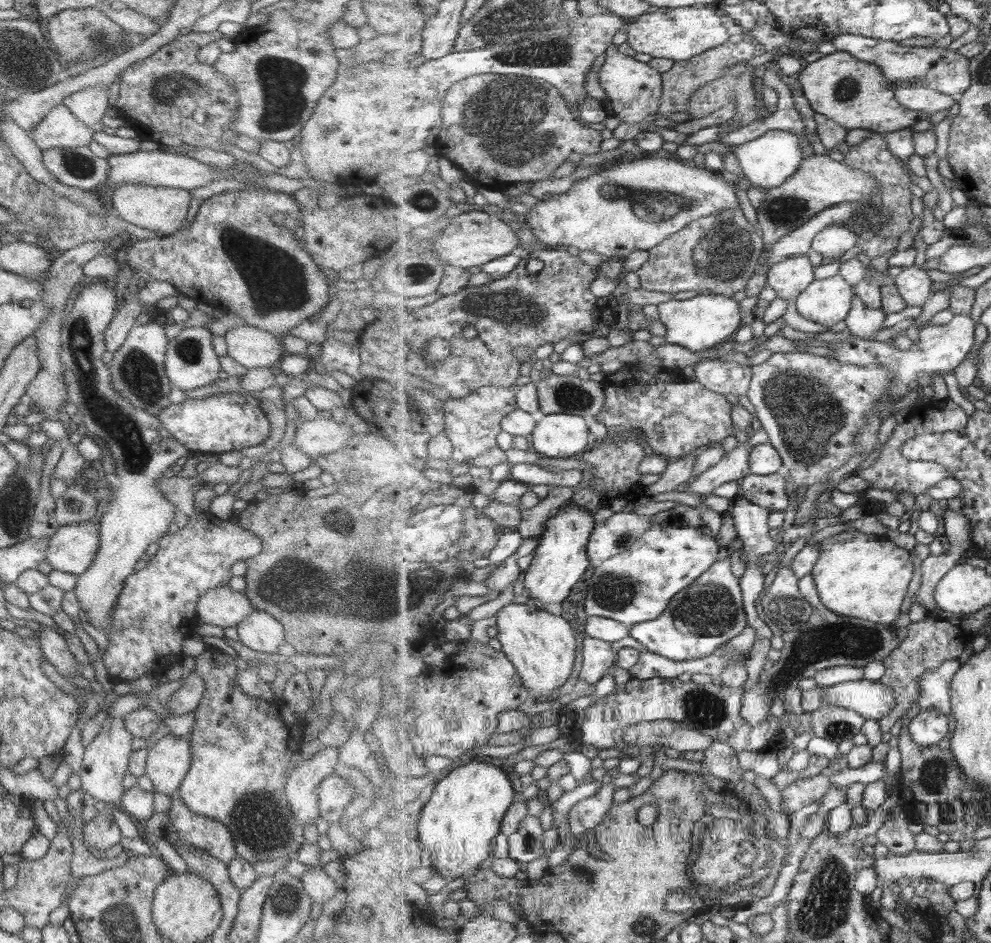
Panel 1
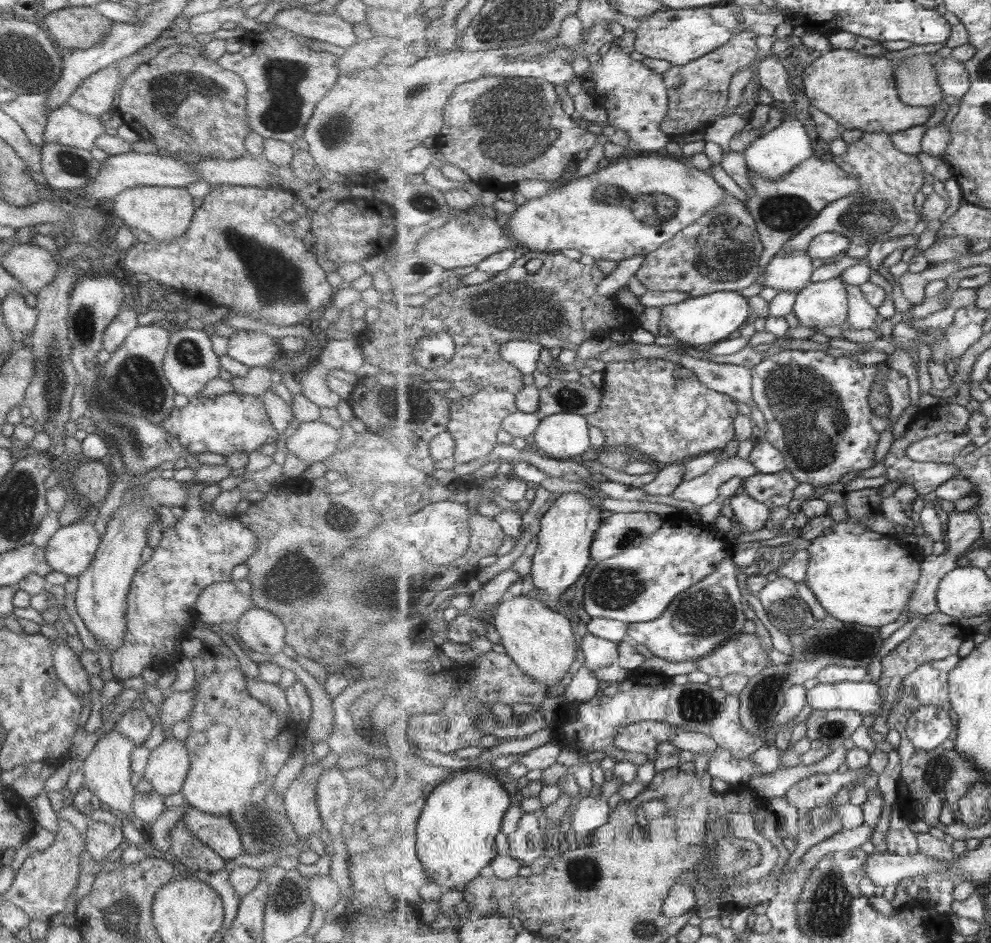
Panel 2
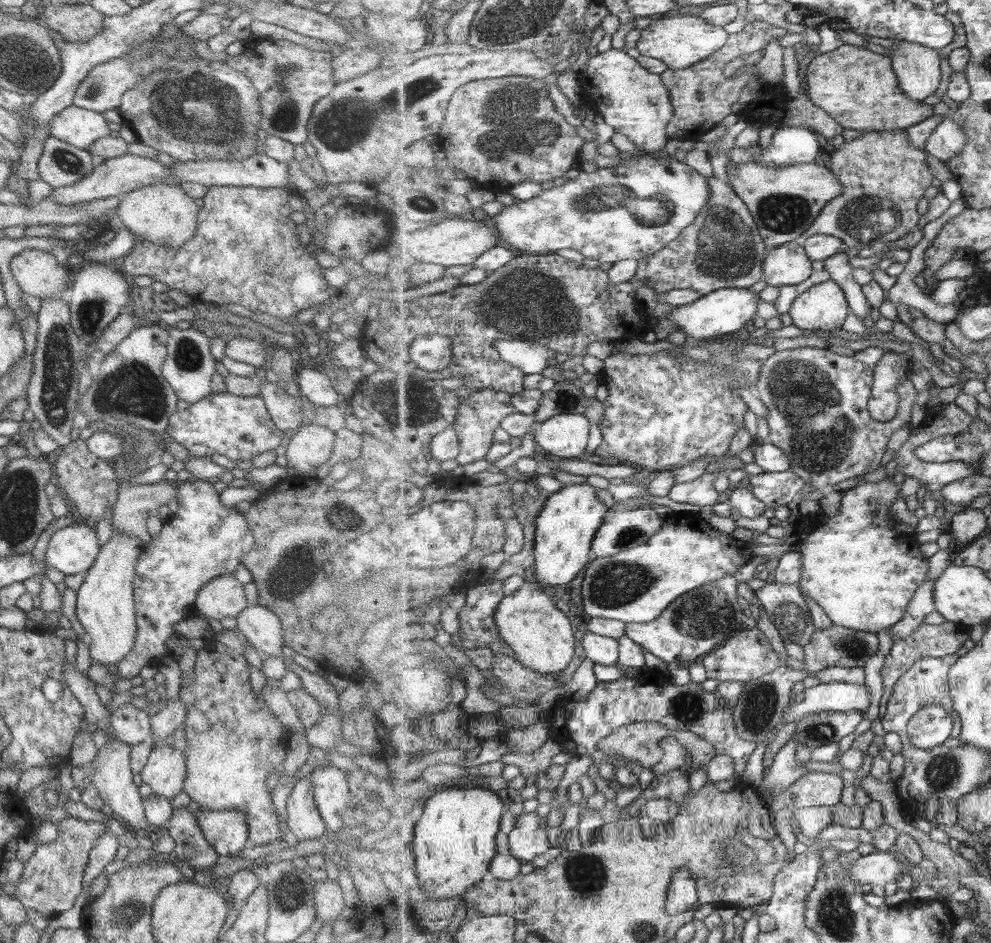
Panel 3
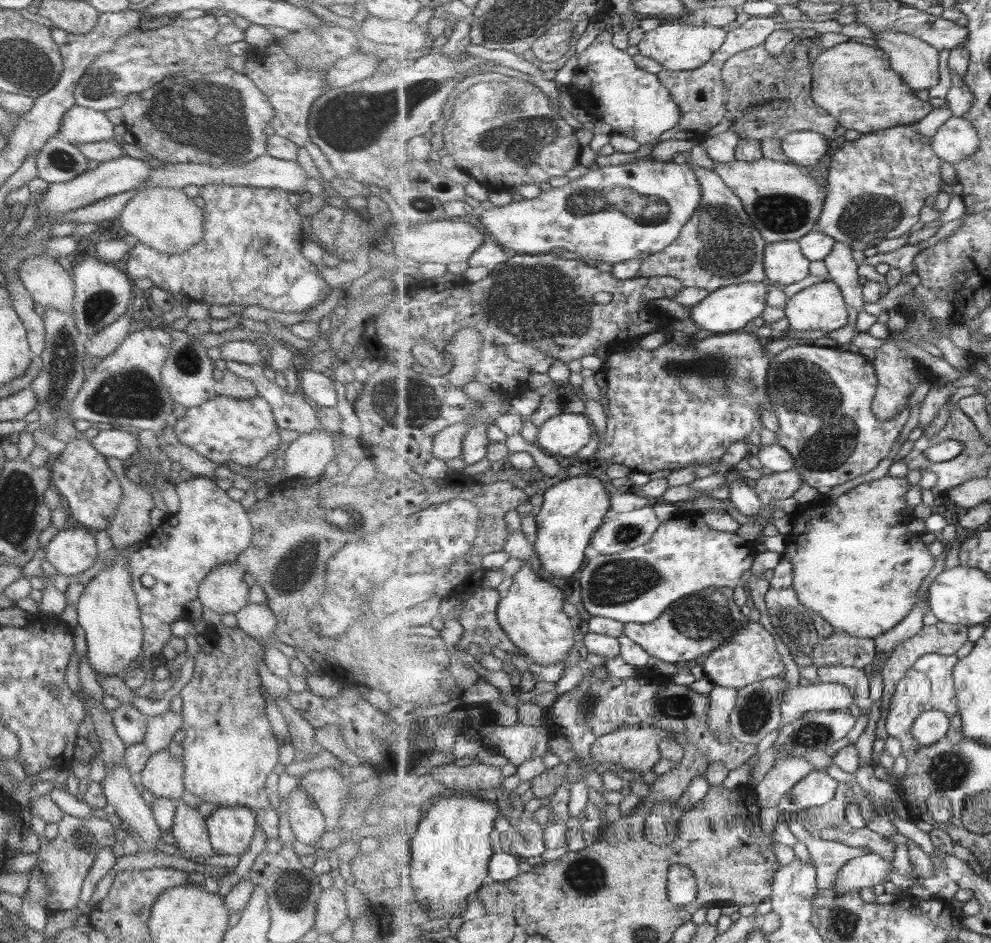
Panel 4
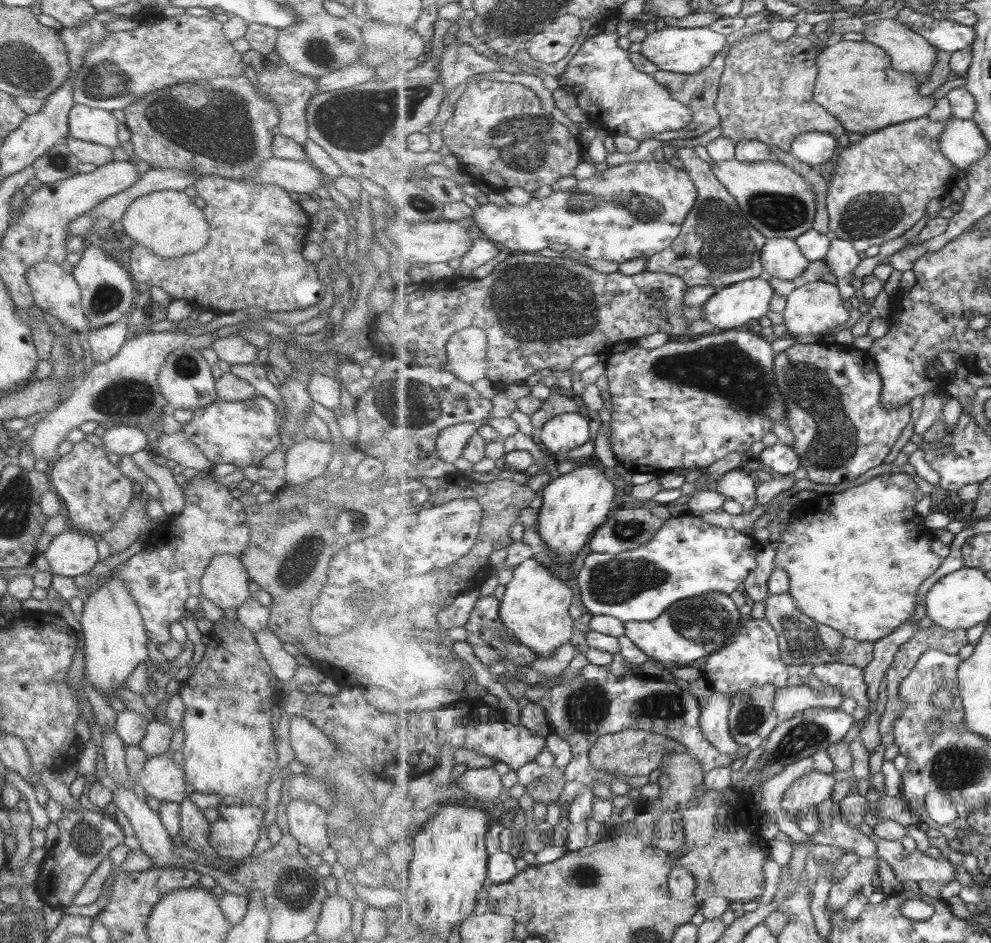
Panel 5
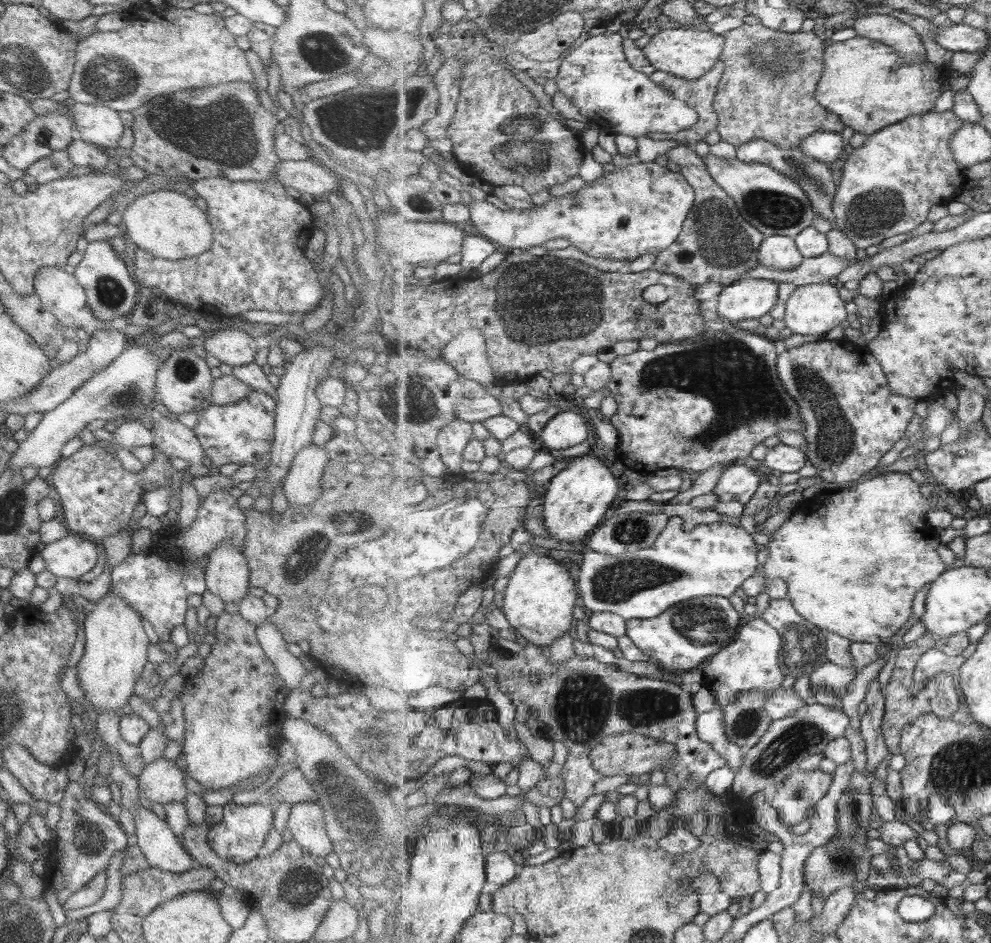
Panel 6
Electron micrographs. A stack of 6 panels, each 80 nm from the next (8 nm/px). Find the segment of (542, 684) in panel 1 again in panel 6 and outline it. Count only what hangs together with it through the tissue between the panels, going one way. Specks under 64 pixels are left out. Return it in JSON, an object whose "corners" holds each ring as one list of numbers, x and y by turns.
{"corners":[[530,550,510,577,502,600,504,605,501,610,507,615,515,632,519,632,531,644,552,648,557,640,561,640,561,636,573,632,573,620,576,620,573,616,573,610,575,610,575,604,579,600,578,582,573,580,570,568,563,566,559,560,555,560,547,554]]}

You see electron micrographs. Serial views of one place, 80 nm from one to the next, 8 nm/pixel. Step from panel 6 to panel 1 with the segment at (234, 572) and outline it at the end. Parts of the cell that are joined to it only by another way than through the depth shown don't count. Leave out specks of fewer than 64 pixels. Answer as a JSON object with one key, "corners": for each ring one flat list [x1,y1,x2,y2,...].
{"corners":[[223,585,201,594,194,611,199,622,224,629,235,626,252,609,252,604,243,593]]}

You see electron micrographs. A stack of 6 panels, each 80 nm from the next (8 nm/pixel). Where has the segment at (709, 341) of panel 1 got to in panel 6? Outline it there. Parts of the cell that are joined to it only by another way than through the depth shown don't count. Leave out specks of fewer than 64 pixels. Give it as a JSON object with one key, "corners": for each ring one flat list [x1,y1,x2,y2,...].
{"corners":[[743,278,725,286,718,298,717,313,722,322,753,320,770,314,778,303,779,284,773,280]]}

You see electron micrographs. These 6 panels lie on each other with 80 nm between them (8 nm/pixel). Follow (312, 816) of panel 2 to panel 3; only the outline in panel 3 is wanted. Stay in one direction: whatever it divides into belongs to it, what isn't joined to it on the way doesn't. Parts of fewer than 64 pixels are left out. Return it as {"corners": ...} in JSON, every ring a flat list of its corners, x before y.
{"corners":[[308,775,291,786,286,800,286,825,292,842,318,839,326,831,312,797]]}

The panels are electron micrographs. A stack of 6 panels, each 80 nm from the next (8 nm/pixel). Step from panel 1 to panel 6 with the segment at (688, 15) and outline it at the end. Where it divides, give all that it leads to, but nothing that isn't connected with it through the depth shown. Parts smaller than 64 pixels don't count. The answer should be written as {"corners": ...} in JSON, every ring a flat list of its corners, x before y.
{"corners":[[662,28,652,36,643,48,646,58,657,69,687,80,698,80,705,77,721,61,726,48,725,36,717,36,709,30,681,30]]}

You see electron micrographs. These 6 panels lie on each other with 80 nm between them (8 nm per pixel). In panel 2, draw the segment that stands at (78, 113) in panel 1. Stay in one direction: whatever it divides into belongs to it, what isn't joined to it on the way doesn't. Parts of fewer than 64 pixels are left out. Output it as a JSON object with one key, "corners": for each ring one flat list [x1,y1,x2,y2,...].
{"corners":[[116,65,103,68,82,81,65,105,84,115,99,117,111,110,111,103,115,94,119,93,123,80]]}

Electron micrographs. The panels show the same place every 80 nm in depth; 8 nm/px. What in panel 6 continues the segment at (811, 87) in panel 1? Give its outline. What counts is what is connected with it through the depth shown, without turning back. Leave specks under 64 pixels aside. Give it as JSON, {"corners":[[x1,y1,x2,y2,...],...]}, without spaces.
{"corners":[[858,35,850,40,835,42,828,46,827,55,823,60,826,70,819,82,818,91,815,92,819,104,838,114,846,126,867,136,882,131,887,126,897,124,909,116,933,111,938,104,938,99,945,91,946,84,954,76,951,71,943,74,941,69,927,60,927,56,921,62,899,66,899,54,891,46]]}

